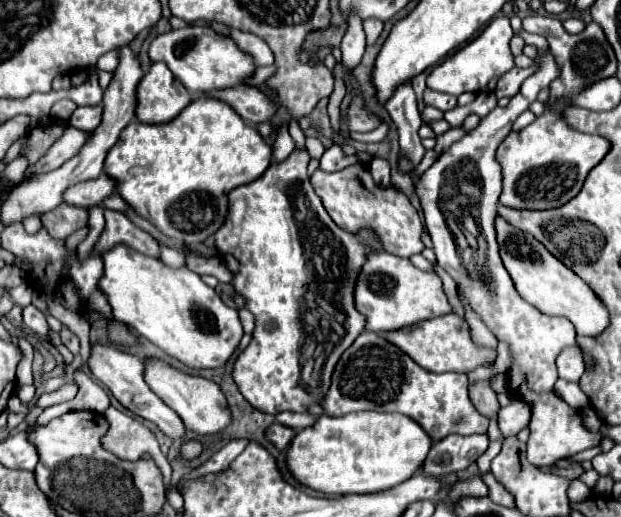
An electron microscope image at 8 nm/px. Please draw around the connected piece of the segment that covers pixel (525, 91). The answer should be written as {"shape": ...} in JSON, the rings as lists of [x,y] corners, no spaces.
{"shape":[[[548,53],[542,59],[540,71],[522,83],[522,89],[510,99],[508,107],[496,107],[490,115],[482,117],[474,129],[470,129],[460,141],[452,143],[450,149],[442,153],[428,171],[424,171],[422,179],[414,187],[424,211],[426,229],[434,243],[436,261],[452,275],[488,329],[498,339],[510,343],[514,353],[514,365],[510,369],[514,391],[522,393],[528,379],[526,401],[532,409],[532,419],[526,458],[536,467],[554,465],[554,461],[598,447],[598,441],[602,441],[600,433],[586,429],[580,411],[572,409],[554,391],[558,379],[556,357],[564,347],[580,347],[572,323],[564,317],[548,317],[540,313],[518,295],[508,271],[502,267],[500,245],[494,229],[496,203],[502,191],[500,165],[494,157],[496,147],[510,133],[516,117],[524,113],[532,101],[536,101],[538,91],[548,89],[558,75],[558,65]]]}

